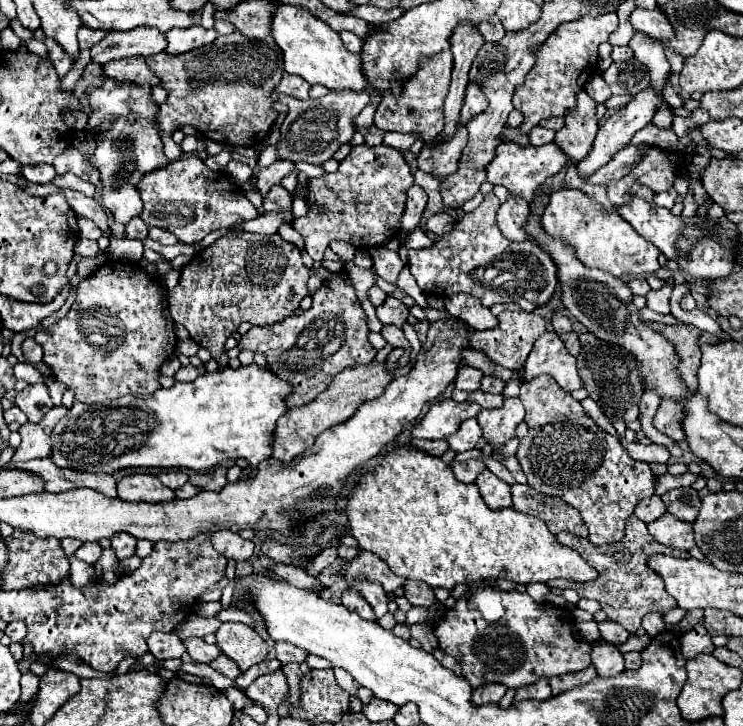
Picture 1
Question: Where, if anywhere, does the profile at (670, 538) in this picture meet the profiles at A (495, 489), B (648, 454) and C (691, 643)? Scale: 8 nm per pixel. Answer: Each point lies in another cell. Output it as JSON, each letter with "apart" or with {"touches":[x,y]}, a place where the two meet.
{"A":"apart","B":"apart","C":"apart"}

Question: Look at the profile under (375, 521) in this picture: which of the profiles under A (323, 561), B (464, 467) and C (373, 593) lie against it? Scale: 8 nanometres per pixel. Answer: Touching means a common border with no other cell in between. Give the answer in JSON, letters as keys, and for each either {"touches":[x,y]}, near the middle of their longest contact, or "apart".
{"A":"apart","B":{"touches":[456,477]},"C":"apart"}

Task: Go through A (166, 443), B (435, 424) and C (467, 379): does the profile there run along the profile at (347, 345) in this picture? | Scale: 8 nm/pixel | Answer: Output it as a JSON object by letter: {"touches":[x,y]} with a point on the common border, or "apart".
{"A":{"touches":[285,381]},"B":"apart","C":"apart"}

